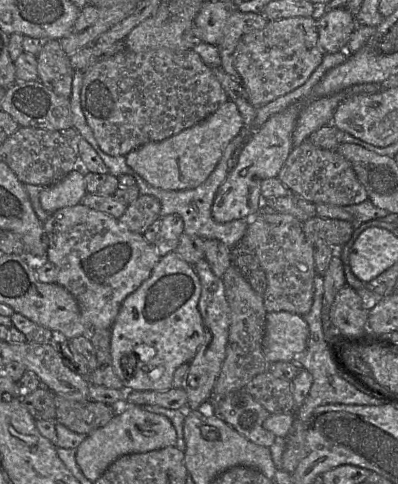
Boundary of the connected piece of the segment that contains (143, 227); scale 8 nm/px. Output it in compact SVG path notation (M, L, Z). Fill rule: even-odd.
M140 195L128 204L119 221L130 231L143 234L154 222L161 218L161 203L150 195Z

